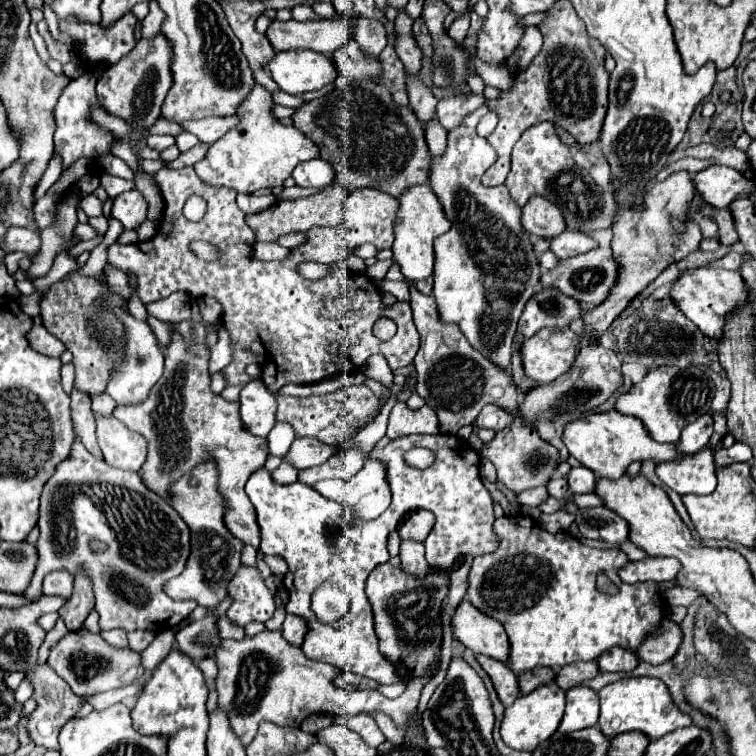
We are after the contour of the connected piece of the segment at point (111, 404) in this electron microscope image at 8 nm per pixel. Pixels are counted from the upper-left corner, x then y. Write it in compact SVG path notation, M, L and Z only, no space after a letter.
M104 392L102 395L91 397L91 408L94 412L98 412L104 416L110 416L116 406L114 400Z

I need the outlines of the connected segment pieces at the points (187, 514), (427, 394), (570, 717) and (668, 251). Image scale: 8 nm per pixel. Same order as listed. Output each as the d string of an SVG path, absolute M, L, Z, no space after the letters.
M202 463L192 473L182 477L172 487L172 507L188 523L192 531L192 553L188 565L180 577L174 577L166 585L166 593L172 599L194 599L198 605L214 607L226 597L226 583L240 567L242 541L232 537L222 523L224 501L216 489L218 471L214 463Z
M392 263L390 271L386 273L386 279L406 281L410 287L410 305L412 305L416 329L420 333L420 351L414 357L416 393L424 397L426 405L430 405L438 413L440 433L448 433L450 411L478 411L482 409L482 405L488 405L488 403L496 403L496 405L504 405L504 409L512 409L518 397L512 377L496 369L496 365L492 365L488 359L476 353L476 349L472 349L472 345L460 333L458 325L440 323L434 297L422 295L416 289L416 285L400 273L398 263Z
M576 685L566 691L566 713L560 723L562 733L572 733L576 729L592 727L598 723L600 699L598 693L586 685Z
M688 171L672 173L666 181L654 183L652 189L648 189L642 197L642 205L636 205L632 209L620 211L620 217L614 225L614 237L612 237L612 251L614 257L620 259L620 267L624 269L624 277L620 277L620 285L612 289L608 295L608 301L598 305L596 309L588 311L584 315L584 325L592 327L590 337L602 337L606 329L612 325L612 321L626 309L626 305L648 285L652 283L668 265L688 257L690 253L700 251L700 229L696 225L688 225L688 233L684 237L676 237L672 233L670 217L684 217L688 213L688 201L694 197L694 181Z

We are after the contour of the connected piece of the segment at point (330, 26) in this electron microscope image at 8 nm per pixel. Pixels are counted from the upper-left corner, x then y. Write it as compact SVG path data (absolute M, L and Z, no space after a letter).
M332 17L318 21L272 21L268 27L268 39L276 51L288 49L312 49L330 57L336 49L354 39L356 17Z

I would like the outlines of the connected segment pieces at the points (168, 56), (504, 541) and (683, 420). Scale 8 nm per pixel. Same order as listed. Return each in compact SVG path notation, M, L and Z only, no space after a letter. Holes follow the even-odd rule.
M156 33L150 39L140 39L118 65L108 67L100 75L96 93L100 101L104 101L104 109L108 109L108 113L126 119L134 127L132 139L142 139L142 129L150 127L160 117L160 105L172 87L172 61L172 43L164 33Z
M514 515L514 517L502 517L494 521L494 533L498 537L498 549L488 555L474 557L468 581L468 601L486 613L488 617L494 617L500 621L508 633L510 639L510 661L508 667L514 669L514 673L522 673L528 669L534 669L538 665L544 667L564 667L576 661L592 661L592 657L600 657L600 653L620 645L634 651L646 641L648 635L652 635L666 617L666 601L658 591L658 585L654 582L634 583L628 585L618 577L618 571L628 565L628 557L620 549L594 549L584 543L580 543L570 533L548 533L546 529L540 529L538 523L534 523L530 517ZM604 571L618 587L618 595L606 595L600 593L596 587L596 575Z
M658 367L656 371L648 371L646 377L632 385L632 389L618 397L616 409L624 415L634 415L642 419L652 439L658 443L676 443L684 427L688 427L696 417L710 411L712 403L712 377L698 367Z

